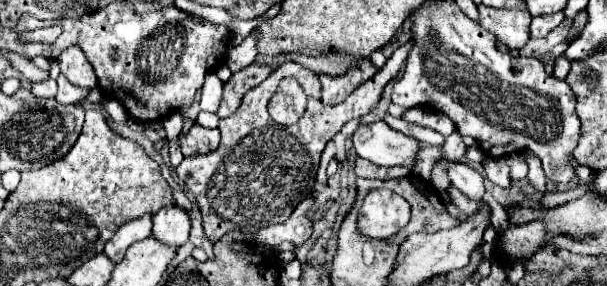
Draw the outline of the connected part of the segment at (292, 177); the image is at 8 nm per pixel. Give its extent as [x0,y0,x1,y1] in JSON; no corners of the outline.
[176,42,412,242]

